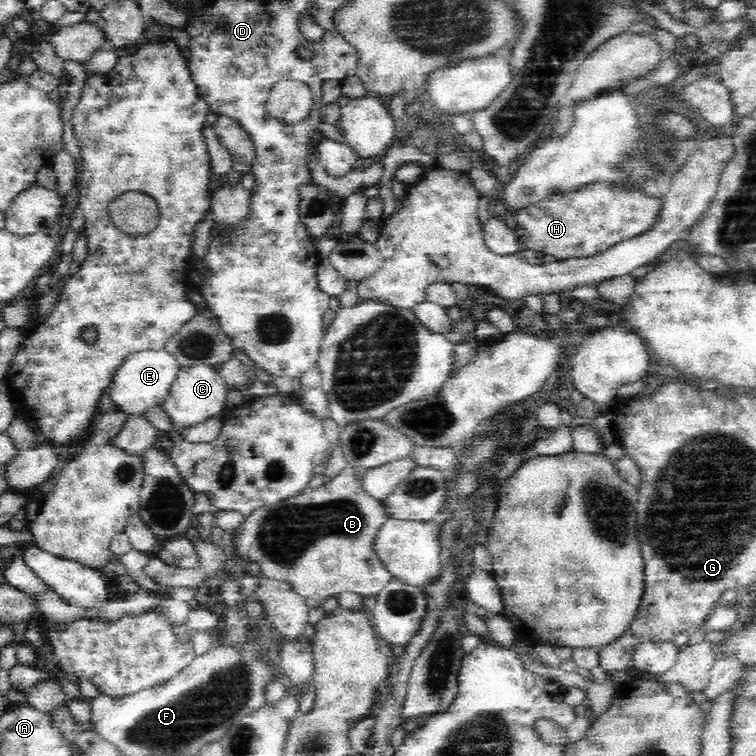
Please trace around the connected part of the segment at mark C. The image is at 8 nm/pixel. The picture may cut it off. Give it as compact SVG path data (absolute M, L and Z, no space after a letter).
M213 365L182 366L177 380L171 385L170 393L163 401L164 412L179 430L183 427L205 422L204 420L208 420L210 416L225 412L227 387L226 381L219 372L216 372Z

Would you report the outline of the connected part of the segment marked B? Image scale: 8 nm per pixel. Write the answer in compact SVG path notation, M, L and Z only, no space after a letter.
M349 464L316 490L307 487L298 492L297 496L253 511L244 517L240 528L234 529L232 554L248 562L260 564L260 574L264 578L286 581L294 593L304 598L308 610L322 606L324 600L330 596L337 598L345 592L361 597L378 594L393 579L372 549L372 540L376 538L376 532L388 516L381 502L369 496L363 489L359 473Z

